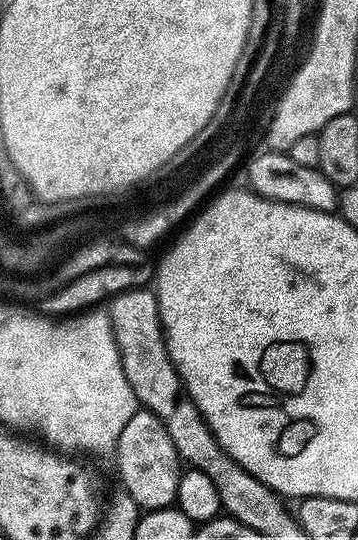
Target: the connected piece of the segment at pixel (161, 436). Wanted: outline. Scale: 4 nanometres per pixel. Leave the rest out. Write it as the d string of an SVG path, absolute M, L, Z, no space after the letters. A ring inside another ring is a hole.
M139 408L132 419L124 423L124 431L120 431L118 440L117 457L121 488L138 504L139 510L168 509L177 502L184 465L164 423L160 423L154 413Z

